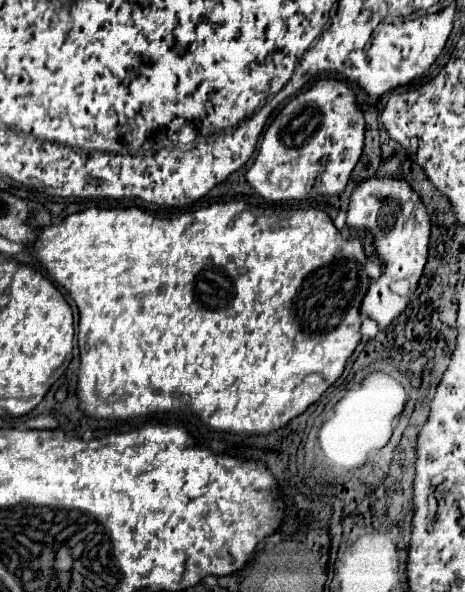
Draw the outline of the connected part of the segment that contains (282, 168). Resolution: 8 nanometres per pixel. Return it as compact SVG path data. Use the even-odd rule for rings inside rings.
M336 78L316 80L276 114L246 178L262 198L272 202L302 200L312 190L318 194L340 194L360 160L364 130L366 122L354 90Z

